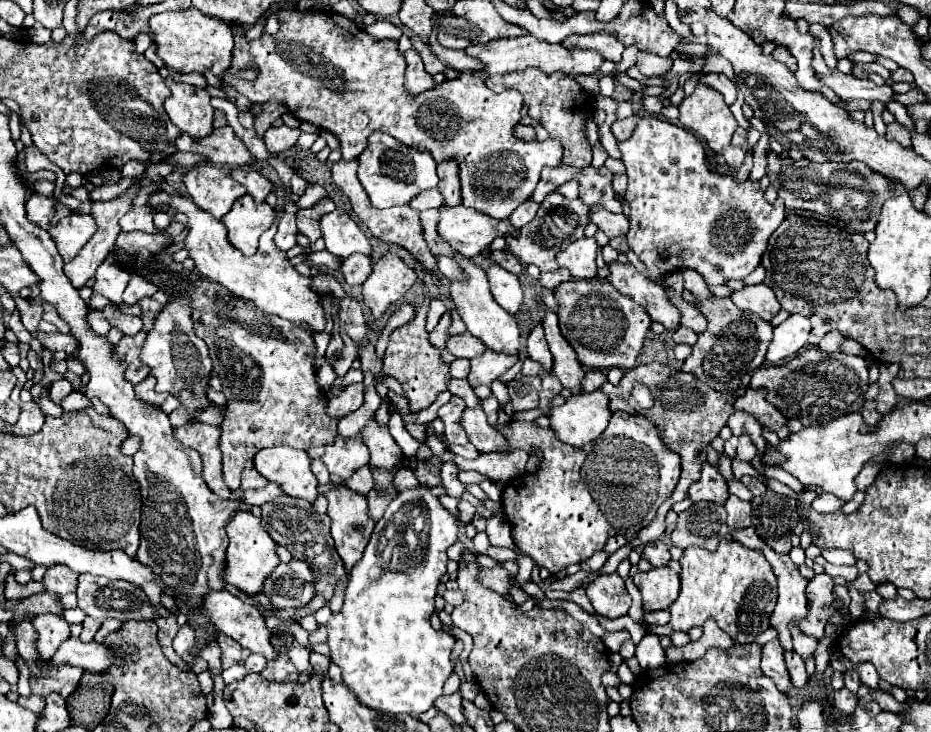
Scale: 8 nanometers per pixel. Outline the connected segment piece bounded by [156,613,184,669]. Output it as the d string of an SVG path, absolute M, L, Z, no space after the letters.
M178 613L160 617L160 619L156 619L156 625L160 627L160 631L158 631L158 639L160 639L160 643L162 643L162 651L164 651L164 655L166 655L170 661L174 661L174 665L178 663L180 669L182 669L182 667L184 667L184 661L182 661L182 659L176 655L176 651L172 649L172 639L174 639L174 635L176 635L178 629L180 629L176 617L178 617Z

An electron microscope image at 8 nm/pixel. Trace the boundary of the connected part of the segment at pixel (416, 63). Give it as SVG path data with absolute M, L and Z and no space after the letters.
M410 49L404 53L404 57L406 60L405 87L408 87L408 91L416 95L416 93L422 93L422 91L434 87L434 79L424 69L420 55L414 49Z

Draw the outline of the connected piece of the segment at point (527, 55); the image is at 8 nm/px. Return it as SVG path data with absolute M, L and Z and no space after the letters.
M522 35L522 37L510 37L510 39L498 39L486 45L468 45L464 49L466 55L478 59L482 63L484 73L488 75L510 75L514 71L524 71L524 69L540 69L544 73L556 73L562 71L566 75L592 75L600 69L600 63L604 61L596 51L582 51L582 49L566 49L562 45L552 45L546 41L540 41L532 35Z

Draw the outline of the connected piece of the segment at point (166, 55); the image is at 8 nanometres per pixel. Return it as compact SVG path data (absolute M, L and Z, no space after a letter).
M194 7L180 11L164 11L160 15L154 15L148 23L154 33L156 55L172 71L204 73L206 69L210 69L214 75L222 77L222 73L230 67L234 39L232 39L232 27L228 23L212 19L210 15L204 15Z

